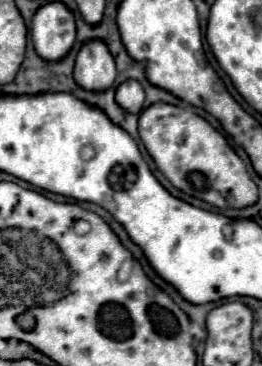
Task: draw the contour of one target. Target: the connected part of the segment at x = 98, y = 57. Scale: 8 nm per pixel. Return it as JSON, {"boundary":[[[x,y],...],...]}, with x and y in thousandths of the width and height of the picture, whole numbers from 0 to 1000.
{"boundary":[[[355,109],[302,137],[279,213],[317,246],[347,251],[393,251],[431,235],[439,164],[385,109]]]}

